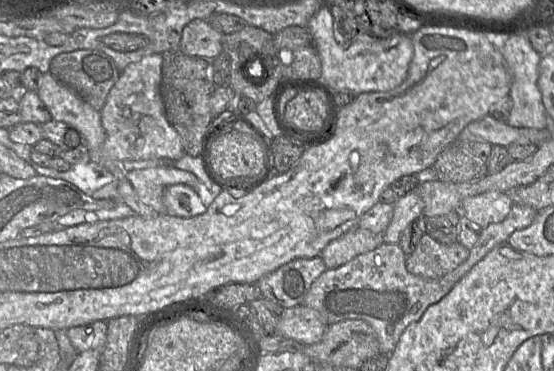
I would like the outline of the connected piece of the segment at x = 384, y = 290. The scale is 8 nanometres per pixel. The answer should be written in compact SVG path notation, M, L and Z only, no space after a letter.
M513 204L506 218L499 222L483 228L475 246L469 251L469 255L464 263L452 272L437 279L422 278L411 274L406 268L407 257L400 246L395 244L383 243L376 249L361 254L337 268L327 268L311 285L307 292L303 304L320 313L327 325L348 320L357 319L369 324L375 332L379 342L380 352L390 354L395 349L404 330L413 322L420 320L425 310L439 302L447 295L452 288L492 249L506 243L509 236L520 229L528 227L537 217L538 210L533 207Z

